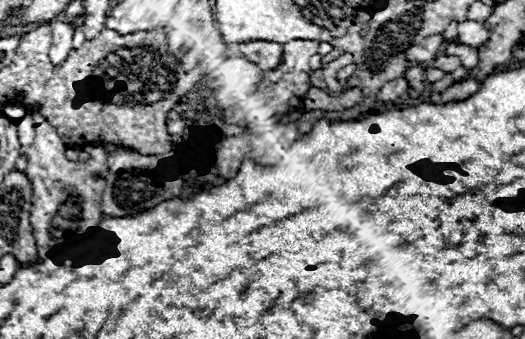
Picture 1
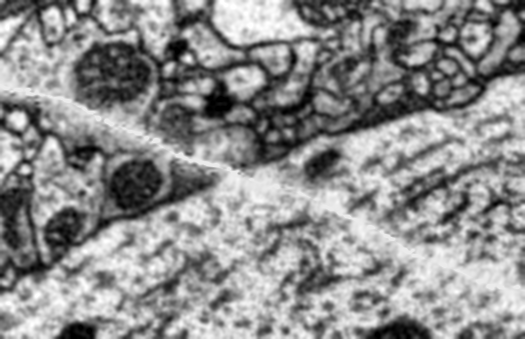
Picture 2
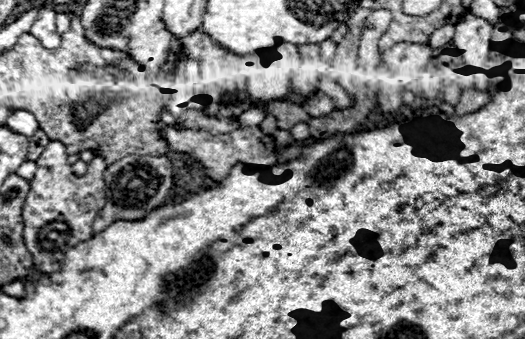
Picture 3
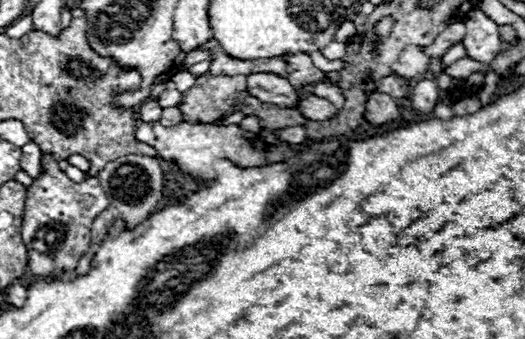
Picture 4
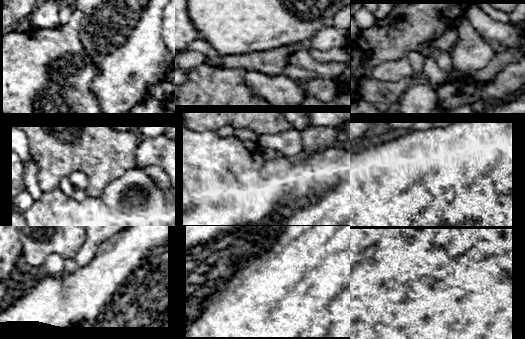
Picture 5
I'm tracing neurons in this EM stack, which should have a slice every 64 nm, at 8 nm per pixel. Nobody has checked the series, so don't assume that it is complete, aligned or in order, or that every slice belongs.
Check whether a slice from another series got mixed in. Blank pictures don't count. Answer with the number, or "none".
none

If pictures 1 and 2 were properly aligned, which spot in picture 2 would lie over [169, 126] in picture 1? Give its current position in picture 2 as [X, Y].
[152, 122]

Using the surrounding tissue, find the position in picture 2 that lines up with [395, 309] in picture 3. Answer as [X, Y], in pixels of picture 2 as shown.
[390, 315]

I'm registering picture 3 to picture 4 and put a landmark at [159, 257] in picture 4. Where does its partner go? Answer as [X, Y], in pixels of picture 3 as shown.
[161, 266]

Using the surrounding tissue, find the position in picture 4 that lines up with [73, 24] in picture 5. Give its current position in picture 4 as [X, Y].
[72, 28]

